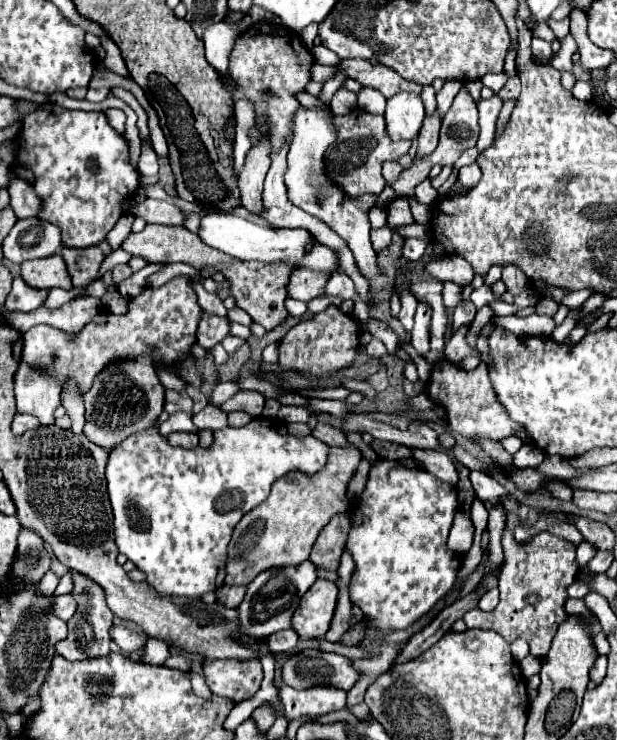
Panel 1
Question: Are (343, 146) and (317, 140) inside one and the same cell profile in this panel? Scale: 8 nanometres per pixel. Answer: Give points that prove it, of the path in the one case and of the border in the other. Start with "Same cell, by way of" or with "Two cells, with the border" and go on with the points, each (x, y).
Two cells, with the border (333, 115), (332, 123), (337, 131), (337, 139), (325, 150), (325, 174), (341, 188), (346, 197), (355, 199), (366, 195), (377, 196)

